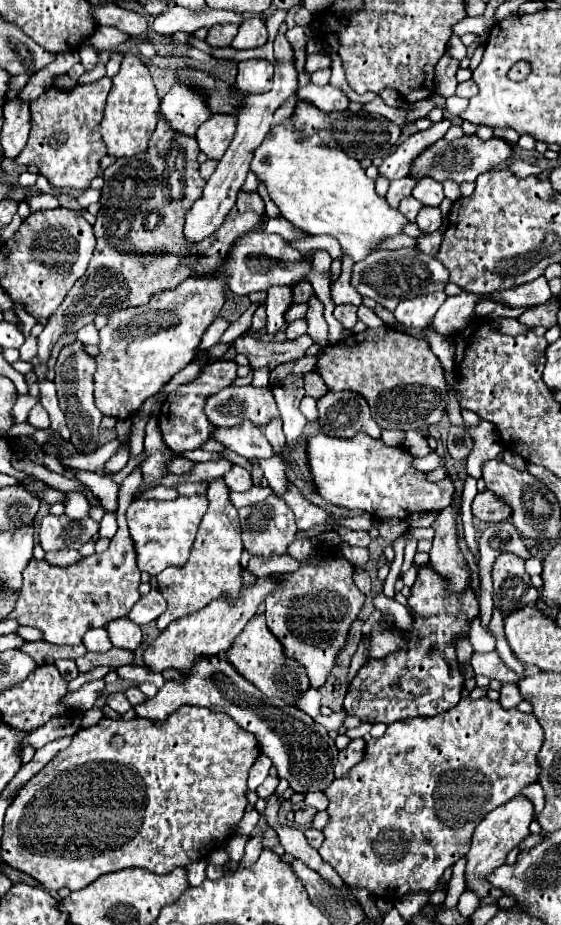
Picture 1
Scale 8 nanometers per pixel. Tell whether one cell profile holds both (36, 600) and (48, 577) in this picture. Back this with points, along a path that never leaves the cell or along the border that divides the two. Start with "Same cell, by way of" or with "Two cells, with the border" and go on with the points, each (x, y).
Same cell, by way of (44, 589)

